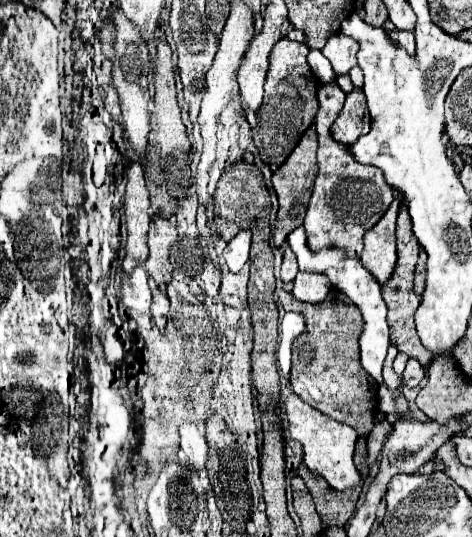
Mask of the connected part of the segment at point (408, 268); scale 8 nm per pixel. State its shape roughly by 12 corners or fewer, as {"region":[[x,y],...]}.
{"region":[[406,202],[400,204],[396,274],[382,288],[390,340],[422,366],[414,314],[414,266],[420,244]]}

